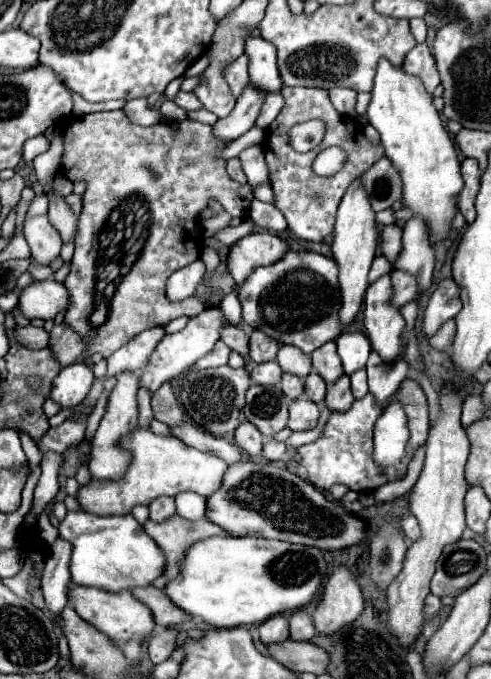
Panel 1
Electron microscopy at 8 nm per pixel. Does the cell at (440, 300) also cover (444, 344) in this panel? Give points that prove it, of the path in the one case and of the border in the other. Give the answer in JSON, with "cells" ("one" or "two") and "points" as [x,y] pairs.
{"cells":"two","points":[[429,337],[432,337],[440,329],[443,323],[447,322],[450,319],[455,319]]}

